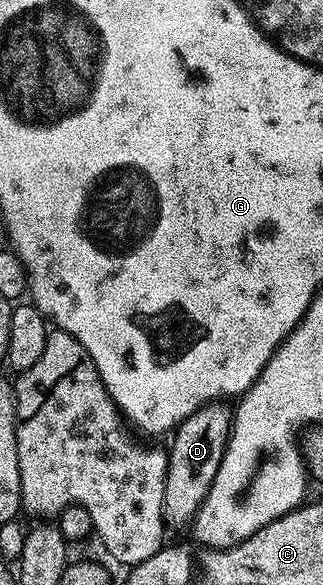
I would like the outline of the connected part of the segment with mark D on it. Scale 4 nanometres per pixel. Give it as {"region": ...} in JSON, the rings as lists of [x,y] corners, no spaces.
{"region":[[[212,402],[207,405],[204,405],[202,408],[199,408],[198,411],[193,413],[189,418],[182,420],[179,424],[178,428],[175,429],[173,435],[170,437],[171,440],[171,448],[169,447],[169,451],[167,452],[167,477],[165,478],[165,498],[163,499],[163,523],[166,525],[168,529],[171,528],[183,528],[192,523],[195,517],[199,513],[199,508],[205,502],[205,498],[209,494],[209,490],[213,486],[213,478],[217,474],[217,470],[221,466],[221,458],[223,457],[223,451],[227,448],[227,439],[231,436],[231,421],[233,419],[233,412],[230,407],[223,407],[220,403]]]}

